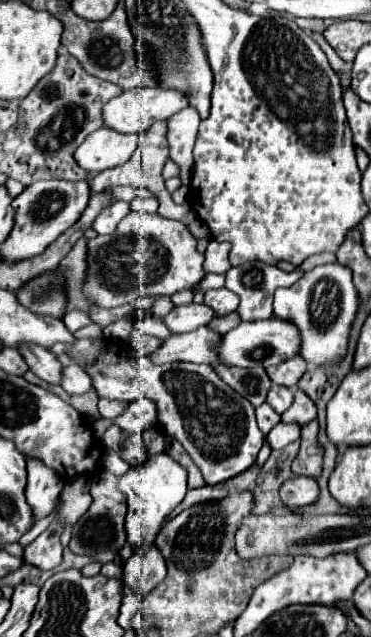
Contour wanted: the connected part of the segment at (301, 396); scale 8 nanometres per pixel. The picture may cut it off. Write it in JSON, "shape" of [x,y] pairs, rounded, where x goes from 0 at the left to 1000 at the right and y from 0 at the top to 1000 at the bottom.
{"shape":[[[798,612],[792,615],[792,634],[760,650],[760,662],[803,666],[809,672],[819,672],[846,656],[852,656],[852,641],[846,641],[841,628],[819,615]]]}

